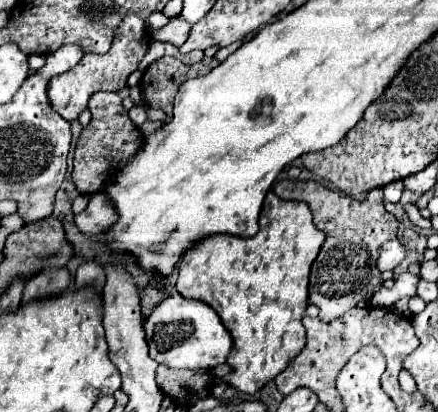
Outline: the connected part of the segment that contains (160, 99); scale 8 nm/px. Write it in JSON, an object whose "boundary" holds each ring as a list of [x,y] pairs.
{"boundary":[[[162,57],[156,59],[142,75],[140,91],[148,107],[162,109],[168,117],[172,115],[172,103],[178,87],[190,79],[212,71],[220,61],[216,57],[206,57],[196,65],[184,65],[180,59]]]}

